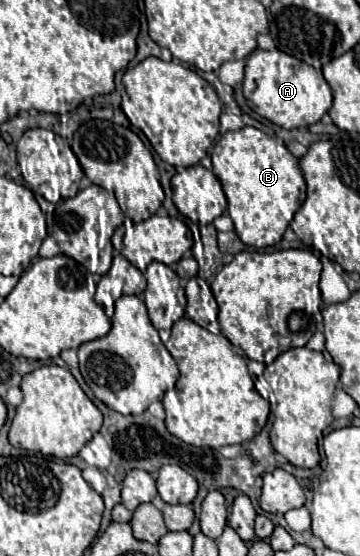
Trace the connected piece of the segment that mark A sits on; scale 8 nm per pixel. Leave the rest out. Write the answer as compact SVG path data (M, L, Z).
M253 51L245 65L243 93L247 105L261 117L283 129L309 127L317 123L331 107L331 87L305 61L285 55L283 51Z

